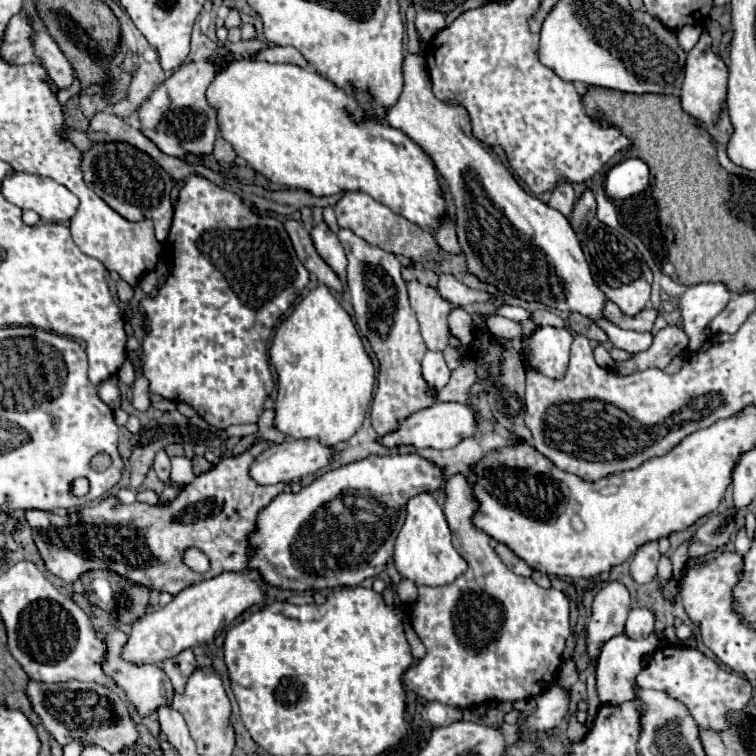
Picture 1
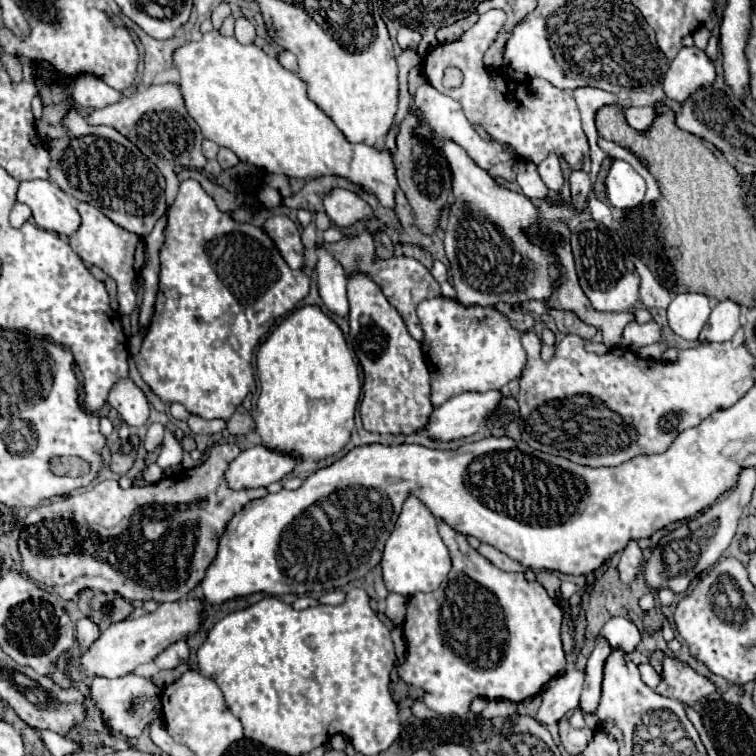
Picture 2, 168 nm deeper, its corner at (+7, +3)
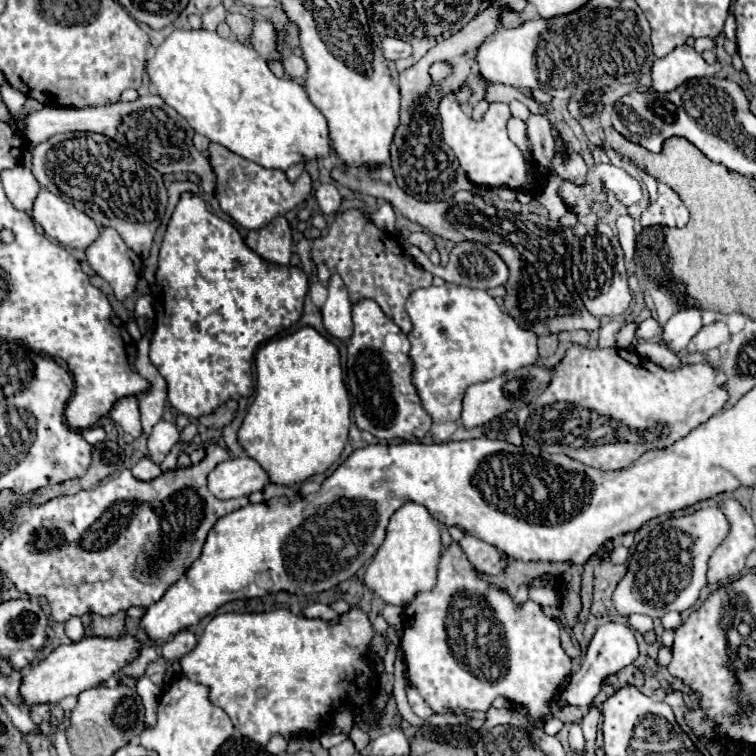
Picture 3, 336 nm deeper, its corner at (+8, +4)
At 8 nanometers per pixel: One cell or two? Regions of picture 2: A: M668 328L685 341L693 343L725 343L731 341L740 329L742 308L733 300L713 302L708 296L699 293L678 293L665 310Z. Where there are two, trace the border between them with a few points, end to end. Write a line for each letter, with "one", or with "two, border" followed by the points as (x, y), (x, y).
A: two, border (714, 303), (708, 318), (698, 333), (697, 342)

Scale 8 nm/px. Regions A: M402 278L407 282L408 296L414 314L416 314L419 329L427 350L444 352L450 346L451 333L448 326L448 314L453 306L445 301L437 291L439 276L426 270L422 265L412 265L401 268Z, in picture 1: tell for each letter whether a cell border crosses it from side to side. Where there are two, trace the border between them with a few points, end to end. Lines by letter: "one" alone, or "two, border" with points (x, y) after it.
A: two, border (407, 282), (414, 279), (422, 284), (436, 288)

